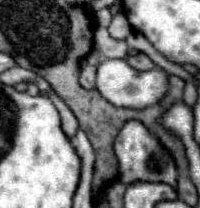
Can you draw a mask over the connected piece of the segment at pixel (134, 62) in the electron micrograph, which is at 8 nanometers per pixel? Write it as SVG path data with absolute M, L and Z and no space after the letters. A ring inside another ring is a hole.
M137 52L137 54L129 56L127 64L131 68L135 68L135 70L151 70L151 68L155 68L155 64L151 62L151 58L147 54L143 54L143 52Z

